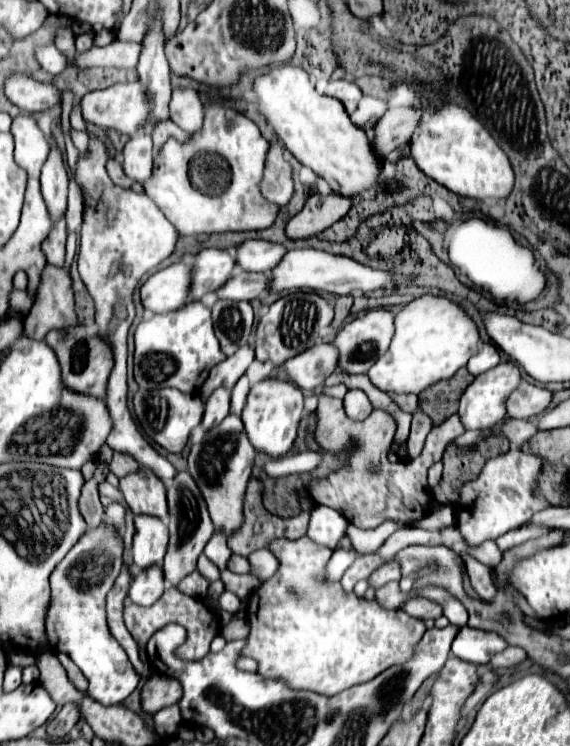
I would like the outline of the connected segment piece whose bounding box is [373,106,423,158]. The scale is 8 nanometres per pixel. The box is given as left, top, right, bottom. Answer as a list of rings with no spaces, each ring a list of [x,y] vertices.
[[[407,106],[407,108],[389,108],[385,116],[377,122],[375,128],[375,148],[383,158],[389,154],[389,150],[395,150],[399,144],[409,142],[413,132],[419,126],[419,108]]]

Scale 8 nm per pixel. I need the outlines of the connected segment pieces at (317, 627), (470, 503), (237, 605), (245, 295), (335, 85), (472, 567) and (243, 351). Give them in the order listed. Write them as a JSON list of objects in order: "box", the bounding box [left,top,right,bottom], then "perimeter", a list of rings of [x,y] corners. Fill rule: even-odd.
[{"box":[241,536,425,696],"perimeter":[[[303,536],[303,538],[297,538],[297,540],[275,540],[275,542],[269,542],[267,546],[275,558],[279,560],[279,570],[273,574],[273,578],[269,578],[267,582],[263,582],[251,596],[249,596],[249,602],[247,602],[247,618],[249,618],[249,624],[251,624],[251,634],[247,636],[247,644],[245,648],[241,650],[241,656],[249,656],[257,662],[257,672],[263,676],[263,678],[279,678],[283,682],[287,682],[287,686],[291,686],[293,690],[309,690],[309,692],[317,692],[317,694],[323,694],[323,696],[335,696],[351,686],[357,686],[357,684],[363,684],[363,682],[369,682],[373,680],[377,674],[381,674],[383,670],[387,670],[389,666],[393,664],[403,664],[407,662],[409,658],[413,658],[413,650],[417,646],[417,642],[421,640],[423,632],[425,632],[425,624],[423,620],[417,620],[413,616],[409,616],[405,610],[385,610],[385,608],[379,608],[375,600],[371,602],[365,602],[361,598],[357,598],[355,594],[345,594],[341,590],[339,584],[323,584],[319,578],[323,576],[323,570],[325,570],[325,564],[327,560],[331,558],[333,550],[327,550],[325,546],[319,546],[315,542],[311,542],[311,538]]]},{"box":[455,418,549,546],"perimeter":[[[509,418],[507,428],[503,428],[503,434],[507,434],[511,440],[509,452],[487,460],[479,478],[461,488],[461,498],[455,506],[457,526],[471,546],[477,546],[485,540],[495,540],[505,532],[523,526],[523,522],[529,522],[535,512],[549,508],[549,504],[533,492],[541,472],[541,458],[535,454],[523,454],[519,450],[523,442],[529,441],[537,431],[528,420]]]},{"box":[219,592,241,614],"perimeter":[[[223,592],[223,594],[219,596],[219,604],[221,604],[221,608],[223,608],[225,612],[229,612],[229,614],[237,614],[237,612],[241,610],[241,600],[239,600],[239,596],[233,594],[233,592]]]},{"box":[217,272,267,300],"perimeter":[[[235,272],[225,286],[217,290],[219,300],[253,300],[263,290],[267,290],[267,274],[253,274],[253,272]]]},{"box":[325,80,361,114],"perimeter":[[[335,80],[335,82],[329,82],[327,90],[325,90],[327,96],[331,98],[337,98],[339,102],[343,102],[345,110],[349,114],[355,112],[359,100],[361,100],[361,90],[357,88],[357,84],[351,84],[351,82],[345,82],[345,80]]]},{"box":[461,554,495,600],"perimeter":[[[469,554],[461,556],[467,564],[467,574],[471,578],[471,586],[481,600],[491,600],[495,596],[495,586],[491,584],[491,570],[481,562],[473,560]]]},{"box":[201,346,255,400],"perimeter":[[[241,346],[233,356],[227,356],[223,362],[219,362],[209,378],[205,380],[203,388],[201,388],[201,398],[205,400],[215,388],[225,386],[225,388],[233,388],[235,382],[245,374],[245,370],[249,368],[249,364],[255,360],[255,352],[253,346]]]}]

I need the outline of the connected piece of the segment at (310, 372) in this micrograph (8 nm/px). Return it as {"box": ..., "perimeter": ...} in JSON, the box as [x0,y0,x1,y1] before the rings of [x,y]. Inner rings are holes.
{"box":[285,342,339,390],"perimeter":[[[321,342],[303,354],[285,362],[285,370],[289,372],[291,382],[295,382],[303,390],[315,390],[325,382],[327,376],[335,372],[339,362],[337,350],[333,342]]]}

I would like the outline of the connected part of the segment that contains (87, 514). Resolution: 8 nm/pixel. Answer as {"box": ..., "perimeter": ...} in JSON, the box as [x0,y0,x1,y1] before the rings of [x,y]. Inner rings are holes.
{"box":[79,464,109,528],"perimeter":[[[97,464],[97,470],[93,474],[91,480],[85,482],[83,490],[81,490],[81,498],[79,498],[79,506],[81,506],[81,514],[87,520],[89,528],[95,528],[101,518],[103,518],[103,506],[99,502],[99,490],[97,486],[105,480],[105,476],[109,474],[109,466],[107,464]]]}

